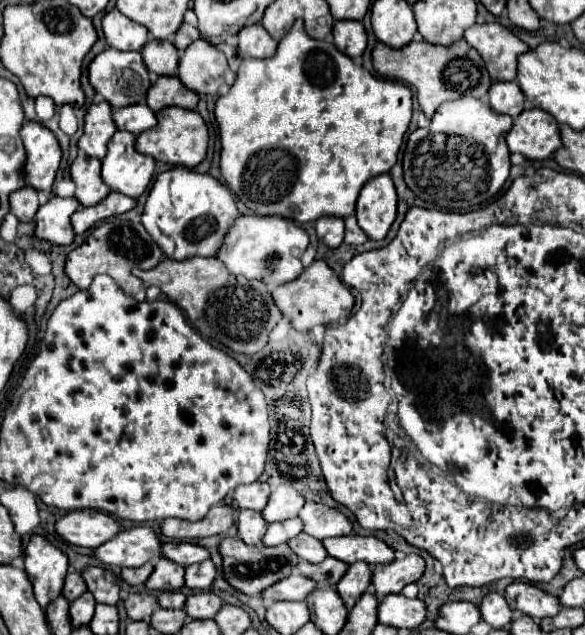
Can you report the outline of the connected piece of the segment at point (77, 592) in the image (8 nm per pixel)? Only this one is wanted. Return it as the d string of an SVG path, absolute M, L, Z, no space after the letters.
M70 570L70 572L66 574L64 586L62 586L62 596L64 596L68 602L74 602L74 600L80 598L84 592L86 592L86 582L84 582L82 574L76 572L76 570Z

